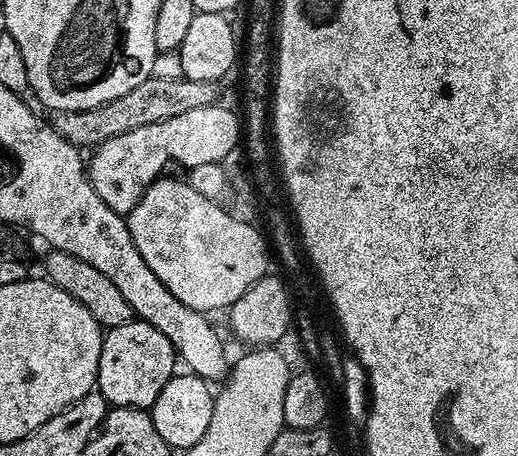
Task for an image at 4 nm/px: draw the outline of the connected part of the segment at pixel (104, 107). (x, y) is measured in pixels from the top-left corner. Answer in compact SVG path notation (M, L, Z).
M151 77L144 84L136 84L132 92L124 92L124 96L116 96L116 100L108 100L108 104L100 104L87 110L60 110L53 115L52 125L64 140L68 140L79 148L93 148L112 136L120 136L123 132L132 132L132 128L144 128L144 124L160 124L160 120L172 120L172 116L180 116L183 112L192 112L192 108L212 106L219 101L217 82L204 80L188 80L187 78L164 79Z

